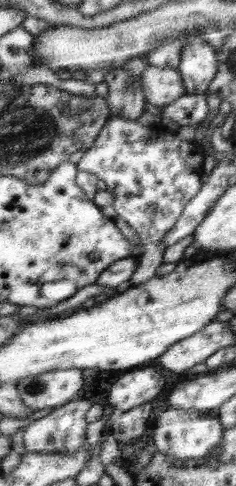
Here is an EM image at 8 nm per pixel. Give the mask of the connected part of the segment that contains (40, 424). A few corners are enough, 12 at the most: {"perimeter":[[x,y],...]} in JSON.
{"perimeter":[[90,399],[61,405],[23,430],[30,453],[74,455],[87,441]]}

